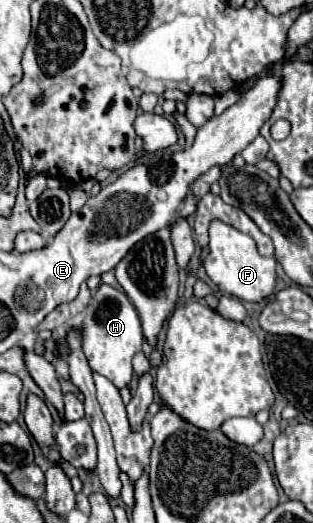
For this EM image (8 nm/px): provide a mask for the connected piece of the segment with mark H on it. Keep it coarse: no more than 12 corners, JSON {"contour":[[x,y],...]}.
{"contour":[[100,284],[84,310],[82,350],[118,390],[142,348],[140,318]]}

